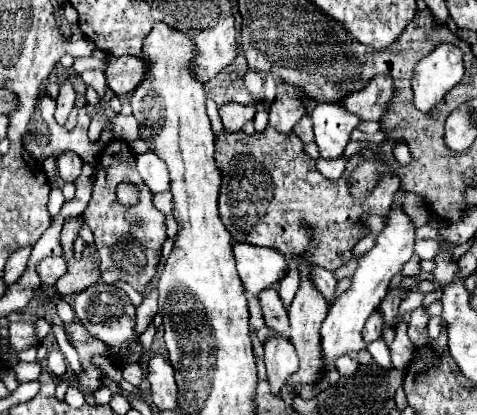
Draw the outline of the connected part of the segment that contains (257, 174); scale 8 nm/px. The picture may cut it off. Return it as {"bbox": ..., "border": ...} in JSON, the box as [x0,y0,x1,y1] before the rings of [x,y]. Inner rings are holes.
{"bbox":[216,128,400,272],"border":[[[266,128],[262,134],[246,136],[244,132],[222,132],[216,136],[216,162],[222,172],[222,190],[220,190],[220,218],[234,240],[256,244],[256,246],[268,246],[276,248],[286,258],[296,256],[298,262],[306,256],[310,264],[318,264],[330,272],[338,270],[352,258],[352,248],[356,242],[370,234],[368,228],[360,226],[362,214],[378,214],[384,216],[388,208],[392,208],[394,194],[400,188],[400,182],[396,176],[388,176],[388,168],[380,164],[382,180],[378,182],[378,188],[368,198],[352,198],[348,178],[352,170],[360,164],[362,158],[376,160],[376,154],[372,150],[362,150],[354,154],[348,162],[348,170],[340,180],[326,180],[314,166],[314,160],[302,152],[302,142],[298,136],[290,134],[290,144],[284,144],[288,140],[286,134],[276,132],[274,128]]]}

